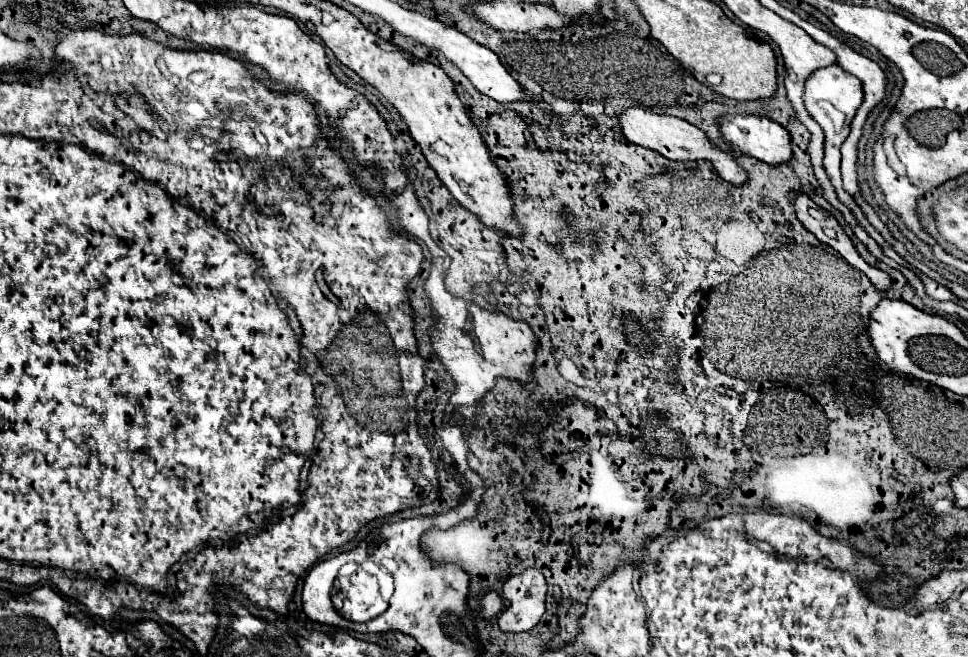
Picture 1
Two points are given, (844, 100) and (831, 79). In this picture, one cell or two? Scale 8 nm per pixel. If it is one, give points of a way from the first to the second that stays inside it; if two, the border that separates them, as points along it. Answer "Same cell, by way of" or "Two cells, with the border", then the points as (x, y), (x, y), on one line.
Same cell, by way of (834, 90)

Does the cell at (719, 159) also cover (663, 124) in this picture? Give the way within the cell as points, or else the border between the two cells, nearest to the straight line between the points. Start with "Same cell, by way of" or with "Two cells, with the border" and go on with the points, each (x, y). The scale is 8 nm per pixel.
Same cell, by way of (690, 143)

